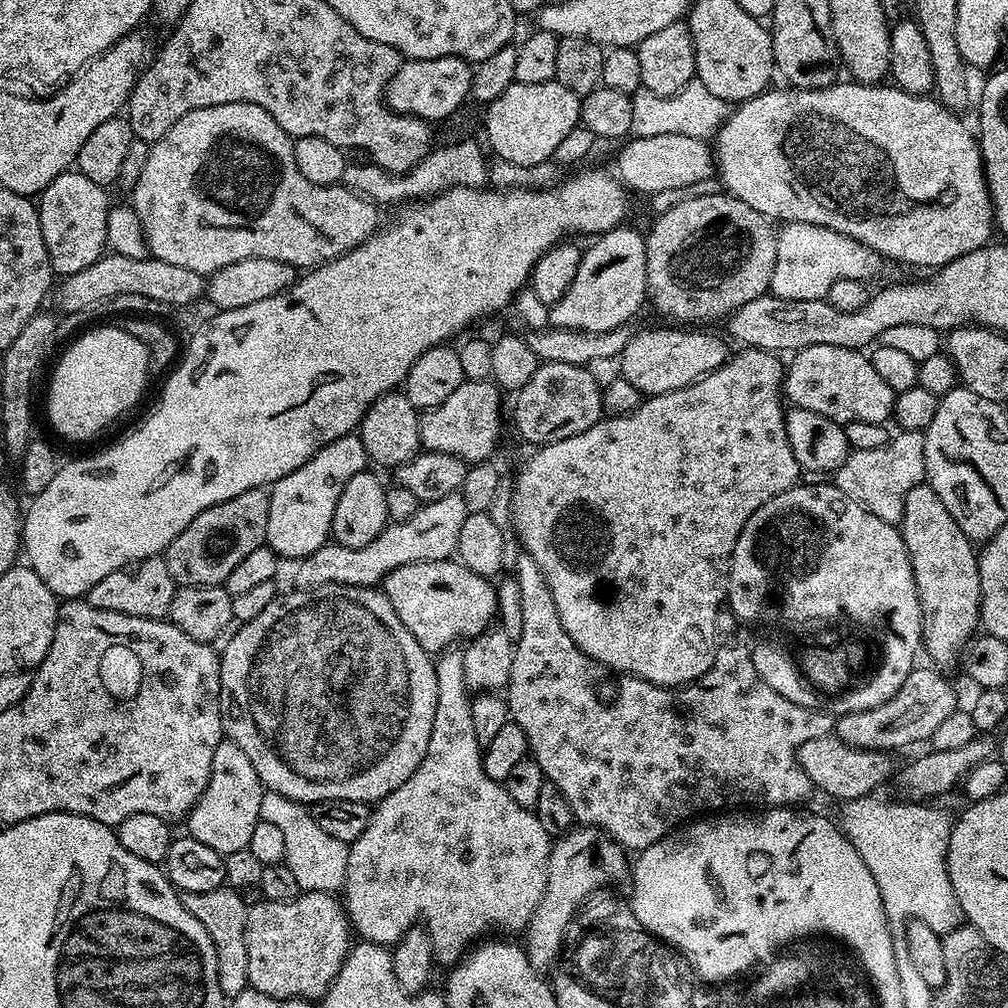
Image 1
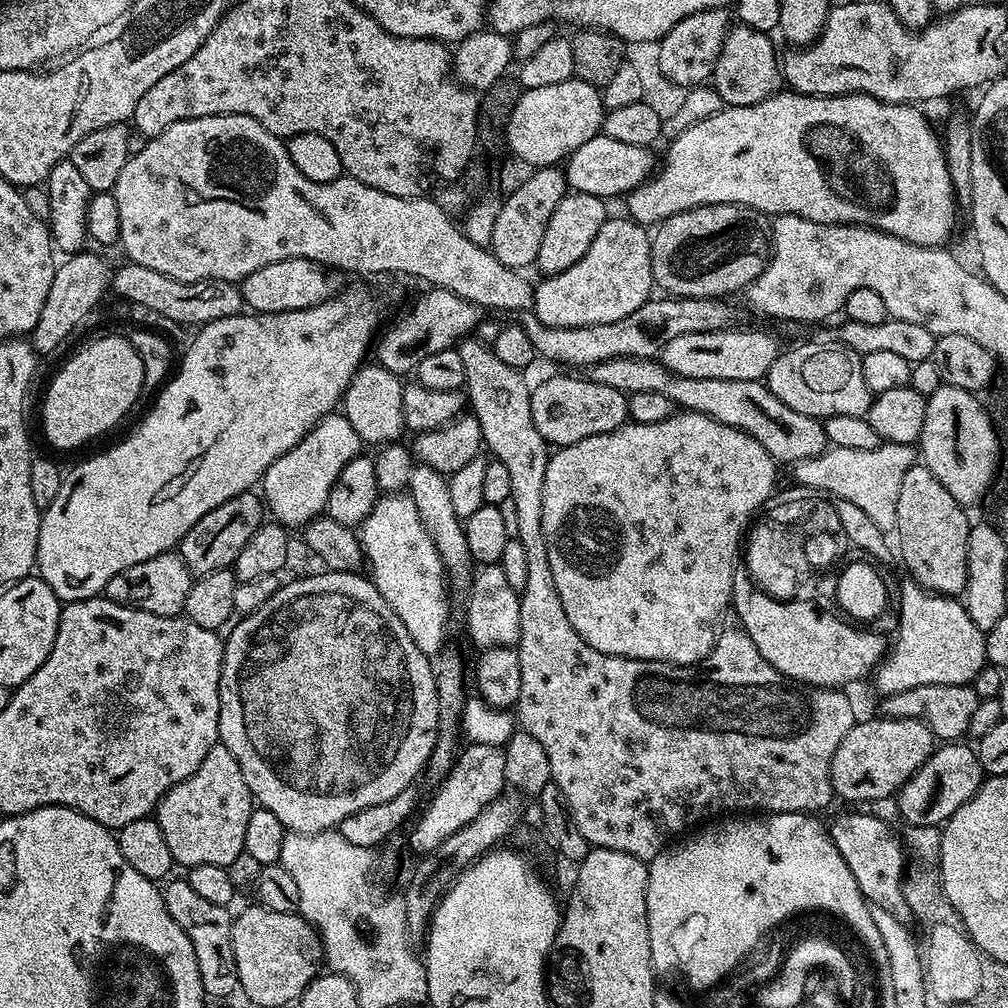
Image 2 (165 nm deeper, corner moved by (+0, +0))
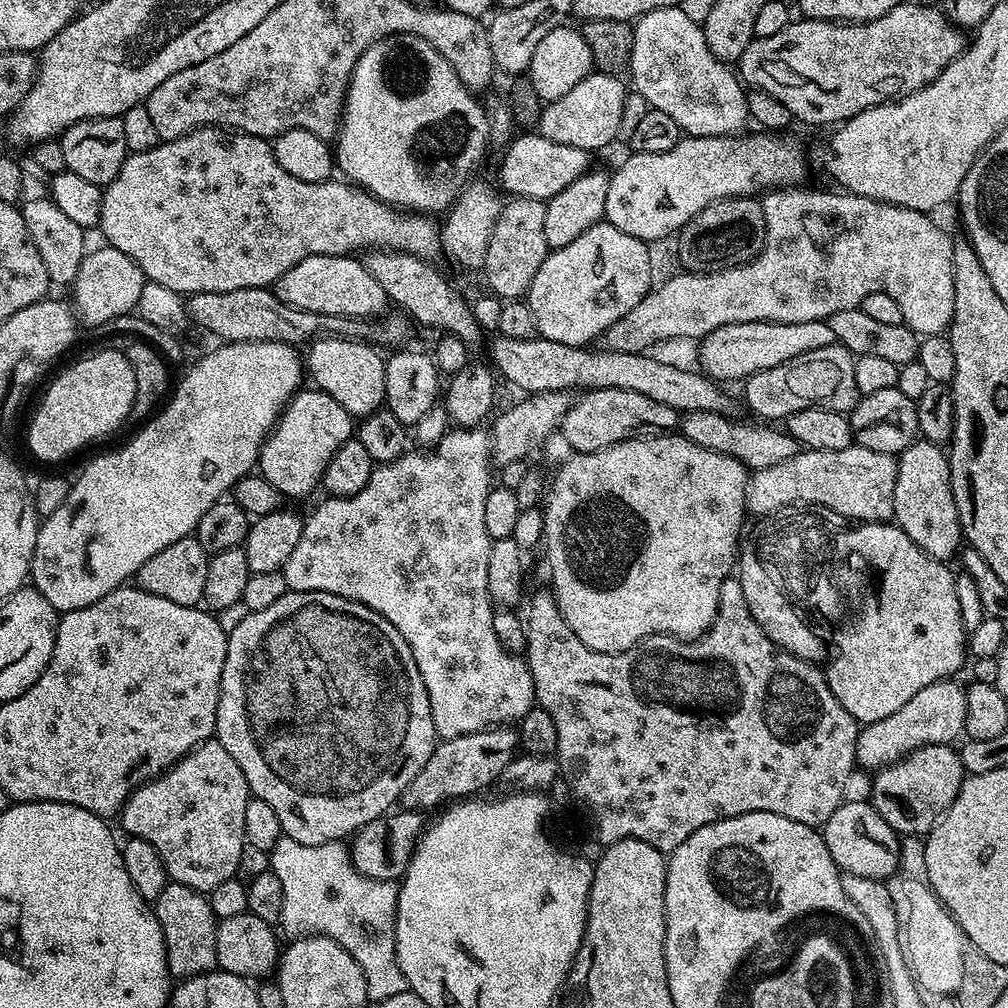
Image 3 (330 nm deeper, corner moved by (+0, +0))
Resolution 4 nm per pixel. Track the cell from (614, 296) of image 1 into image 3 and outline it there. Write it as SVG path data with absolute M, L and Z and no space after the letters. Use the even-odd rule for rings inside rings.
M601 222L590 226L586 234L578 234L570 246L562 246L549 251L534 274L526 293L526 302L530 306L530 314L534 314L536 331L550 342L562 342L566 346L579 348L591 345L595 338L603 337L605 330L614 326L622 314L634 310L638 302L653 287L652 256L648 253L649 245L638 238L630 238L630 234L622 234L613 224Z

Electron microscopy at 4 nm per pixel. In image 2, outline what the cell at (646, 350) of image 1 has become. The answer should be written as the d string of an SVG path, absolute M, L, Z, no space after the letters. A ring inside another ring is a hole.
M733 326L714 330L706 334L682 334L679 338L670 338L660 351L659 361L665 364L674 374L682 374L682 378L718 378L719 380L759 380L767 377L770 366L779 358L782 345L768 332L760 328L740 328Z

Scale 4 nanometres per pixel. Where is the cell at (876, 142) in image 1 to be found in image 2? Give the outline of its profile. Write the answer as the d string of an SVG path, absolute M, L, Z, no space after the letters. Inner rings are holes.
M781 90L775 96L766 98L754 106L723 107L710 119L698 122L686 130L677 132L668 153L662 156L658 171L645 184L639 184L634 191L627 193L627 215L637 224L655 226L661 220L691 208L701 208L707 204L740 204L743 208L753 208L769 217L801 216L819 224L863 224L865 228L877 228L891 236L914 242L918 246L938 248L947 245L948 235L956 228L958 205L954 186L950 182L950 170L944 157L941 137L932 129L932 124L920 113L919 107L911 104L891 104L868 96L865 92L847 92L841 96L803 96L800 92Z

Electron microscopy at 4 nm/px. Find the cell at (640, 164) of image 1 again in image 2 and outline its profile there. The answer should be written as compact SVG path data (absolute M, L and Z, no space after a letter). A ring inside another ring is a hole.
M598 135L590 142L582 142L578 150L569 154L566 167L563 169L567 187L573 192L594 194L601 198L620 196L632 192L639 184L645 184L657 171L658 156L652 148L630 146L627 142L614 142L614 138Z

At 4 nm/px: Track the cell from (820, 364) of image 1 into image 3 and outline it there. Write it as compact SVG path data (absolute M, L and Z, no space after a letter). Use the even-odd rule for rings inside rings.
M838 343L822 346L822 350L810 350L806 354L798 354L798 358L790 358L790 362L782 362L782 366L755 372L753 376L743 381L742 388L744 388L744 400L748 403L749 410L756 415L753 417L764 422L780 422L790 414L807 408L825 408L848 414L861 397L858 381L854 379L854 357Z

